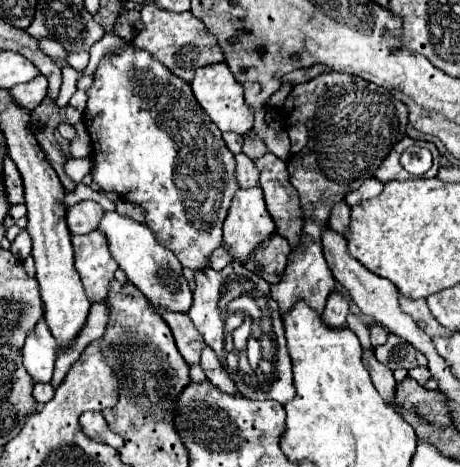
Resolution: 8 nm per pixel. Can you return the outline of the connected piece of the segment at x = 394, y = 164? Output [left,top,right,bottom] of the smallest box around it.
[376,138,416,184]

